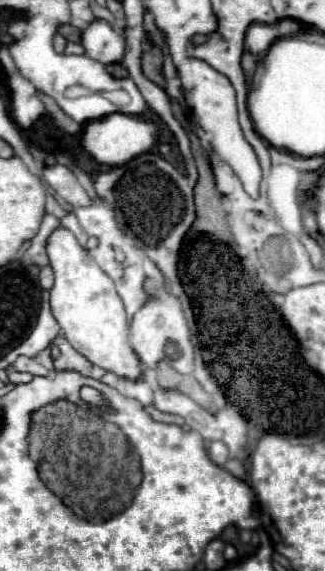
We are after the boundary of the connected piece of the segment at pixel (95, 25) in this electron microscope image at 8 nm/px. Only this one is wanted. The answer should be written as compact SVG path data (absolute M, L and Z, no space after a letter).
M94 20L80 38L88 56L102 64L122 64L122 34L114 32L104 20Z

